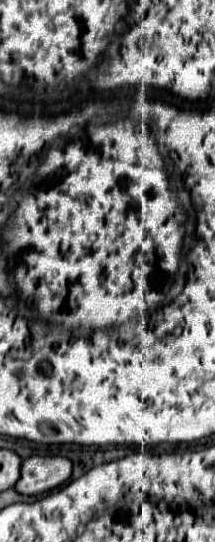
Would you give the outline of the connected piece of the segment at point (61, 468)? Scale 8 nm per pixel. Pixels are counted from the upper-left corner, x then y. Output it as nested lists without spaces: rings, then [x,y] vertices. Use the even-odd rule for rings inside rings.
[[[30,456],[22,462],[22,478],[16,482],[20,494],[36,496],[50,492],[72,476],[72,462],[66,456]]]

